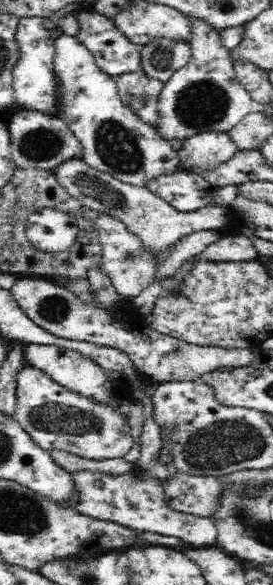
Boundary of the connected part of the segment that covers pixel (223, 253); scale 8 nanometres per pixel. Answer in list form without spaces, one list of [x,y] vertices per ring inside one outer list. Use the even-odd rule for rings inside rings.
[[[237,234],[208,245],[191,261],[192,266],[196,266],[198,264],[243,263],[255,259],[257,255],[249,238],[243,234]]]

